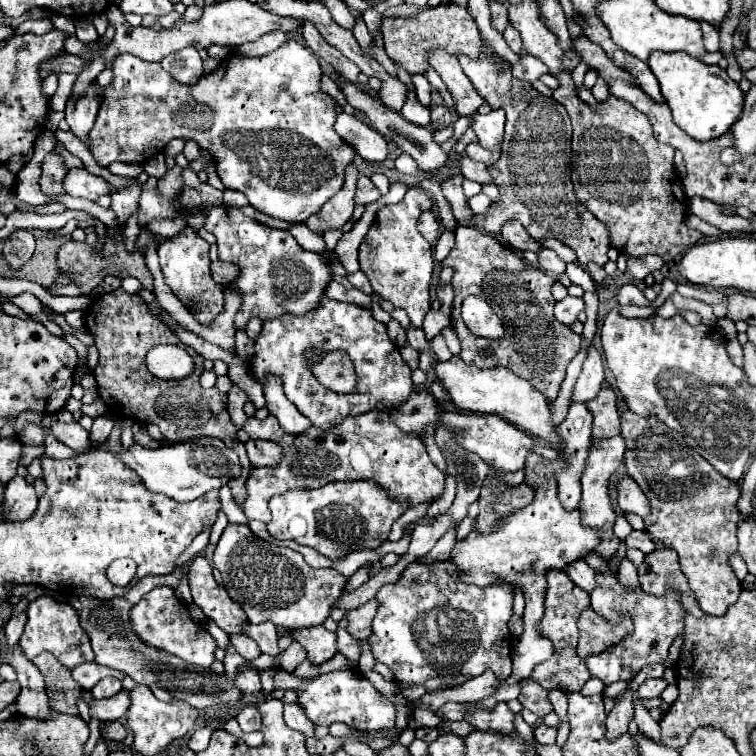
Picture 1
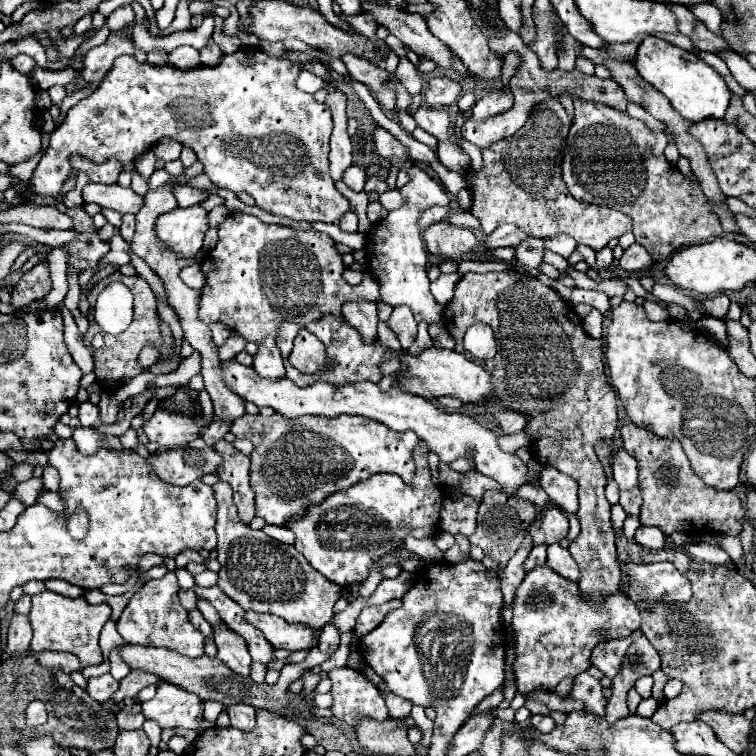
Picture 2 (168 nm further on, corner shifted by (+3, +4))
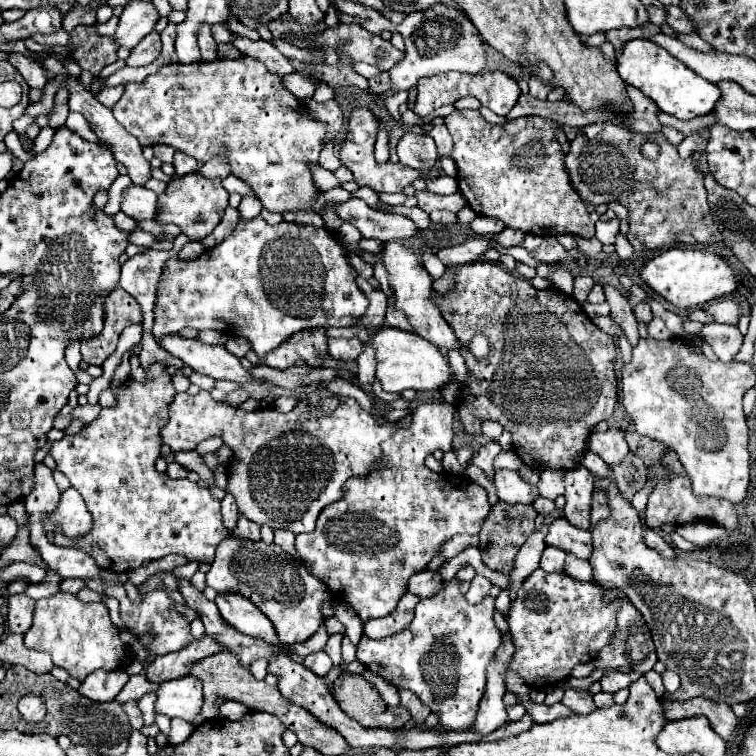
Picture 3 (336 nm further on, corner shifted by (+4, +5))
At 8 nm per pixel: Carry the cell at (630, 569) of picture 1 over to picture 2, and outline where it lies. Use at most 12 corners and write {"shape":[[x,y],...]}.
{"shape":[[620,504],[612,506],[612,524],[620,536],[626,512]]}

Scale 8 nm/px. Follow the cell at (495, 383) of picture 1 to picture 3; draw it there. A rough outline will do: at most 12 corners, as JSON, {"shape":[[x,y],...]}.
{"shape":[[381,329],[377,379],[387,393],[435,391],[453,379],[441,351]]}

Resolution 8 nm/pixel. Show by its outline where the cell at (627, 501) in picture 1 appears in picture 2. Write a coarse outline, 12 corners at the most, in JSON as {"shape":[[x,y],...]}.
{"shape":[[616,448],[612,470],[620,490],[638,484],[636,460]]}

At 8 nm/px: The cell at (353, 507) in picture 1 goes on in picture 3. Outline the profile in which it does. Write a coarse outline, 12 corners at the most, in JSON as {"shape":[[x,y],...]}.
{"shape":[[447,403],[381,444],[387,465],[321,511],[295,549],[361,621],[457,533],[481,485],[425,467],[452,449]]}

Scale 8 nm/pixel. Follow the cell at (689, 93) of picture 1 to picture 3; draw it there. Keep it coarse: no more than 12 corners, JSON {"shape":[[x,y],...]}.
{"shape":[[649,39],[617,55],[617,71],[679,119],[707,115],[717,85]]}

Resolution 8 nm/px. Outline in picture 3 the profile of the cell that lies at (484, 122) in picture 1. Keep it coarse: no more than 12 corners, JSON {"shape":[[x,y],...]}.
{"shape":[[501,71],[419,79],[413,111],[427,117],[475,95],[507,115],[521,95]]}

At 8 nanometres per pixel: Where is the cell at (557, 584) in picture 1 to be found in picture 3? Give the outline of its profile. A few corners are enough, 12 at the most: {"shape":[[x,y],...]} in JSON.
{"shape":[[535,569],[509,611],[511,669],[569,677],[611,643],[621,599]]}

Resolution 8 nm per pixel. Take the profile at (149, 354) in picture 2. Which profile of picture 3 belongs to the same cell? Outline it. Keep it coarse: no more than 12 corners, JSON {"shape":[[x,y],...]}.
{"shape":[[261,215],[165,263],[151,333],[225,331],[259,365],[369,299],[327,229]]}

